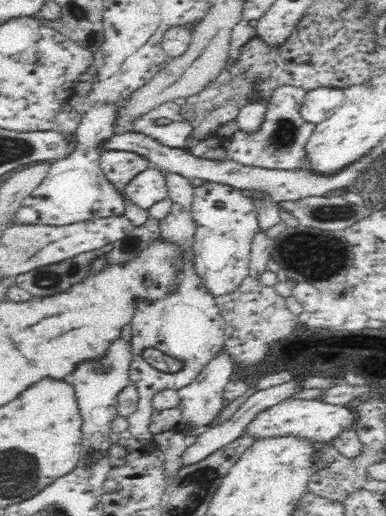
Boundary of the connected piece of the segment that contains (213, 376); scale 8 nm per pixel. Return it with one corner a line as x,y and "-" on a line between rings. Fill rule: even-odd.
221,350
207,365
201,370
201,373
187,385
177,389
179,394
180,406
182,407
182,423
189,430
188,436
197,437
200,433
194,433
196,427
211,427
211,422
215,421
221,413
227,400
223,398
223,389
231,381
231,375
235,371
233,358
227,350

